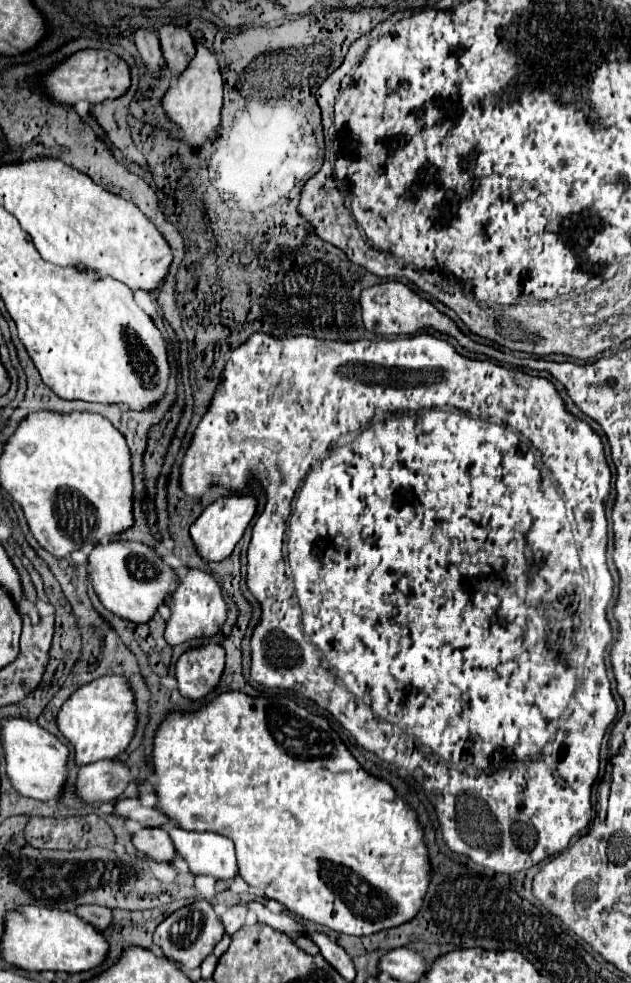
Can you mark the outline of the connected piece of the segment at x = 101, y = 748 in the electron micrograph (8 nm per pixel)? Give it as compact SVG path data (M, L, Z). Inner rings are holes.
M104 676L80 686L70 698L62 704L58 716L58 730L74 748L74 762L78 766L98 762L98 760L114 760L118 754L126 750L134 736L136 728L136 708L134 694L122 676Z

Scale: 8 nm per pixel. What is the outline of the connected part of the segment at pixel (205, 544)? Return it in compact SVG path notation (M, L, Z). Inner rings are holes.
M230 496L230 498L220 498L212 502L200 518L190 526L190 536L194 540L196 552L202 560L206 562L222 562L226 560L234 546L240 542L244 530L248 528L250 520L256 514L256 500L252 496Z

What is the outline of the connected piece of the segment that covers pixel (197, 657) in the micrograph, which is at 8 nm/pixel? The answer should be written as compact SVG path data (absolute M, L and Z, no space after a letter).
M202 644L190 648L178 658L174 666L182 696L198 700L206 696L222 676L224 648L220 644Z

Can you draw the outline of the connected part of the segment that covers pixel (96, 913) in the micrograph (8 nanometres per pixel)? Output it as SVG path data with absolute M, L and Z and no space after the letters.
M82 904L76 908L76 914L82 916L82 920L94 924L96 930L104 930L106 924L110 924L112 920L112 910L98 904Z

